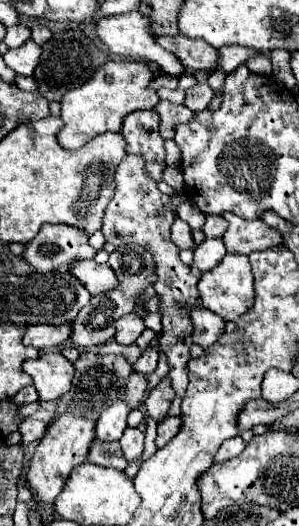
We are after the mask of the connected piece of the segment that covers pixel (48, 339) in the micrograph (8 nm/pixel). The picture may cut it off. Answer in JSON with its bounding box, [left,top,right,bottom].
[23,324,71,348]

